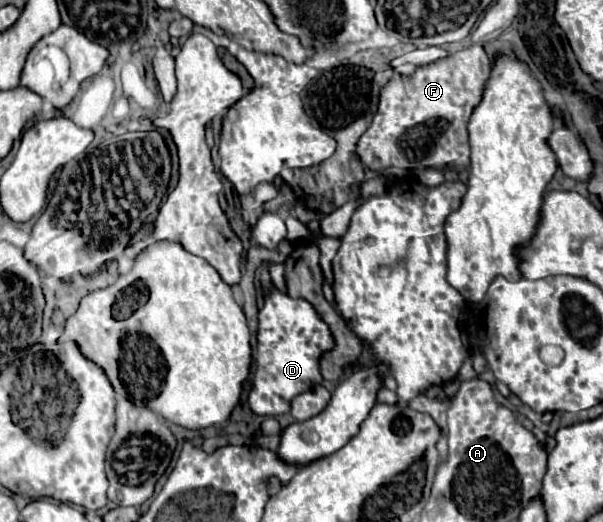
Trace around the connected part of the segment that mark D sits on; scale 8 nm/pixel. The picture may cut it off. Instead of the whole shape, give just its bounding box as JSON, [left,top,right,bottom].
[248,290,334,416]

